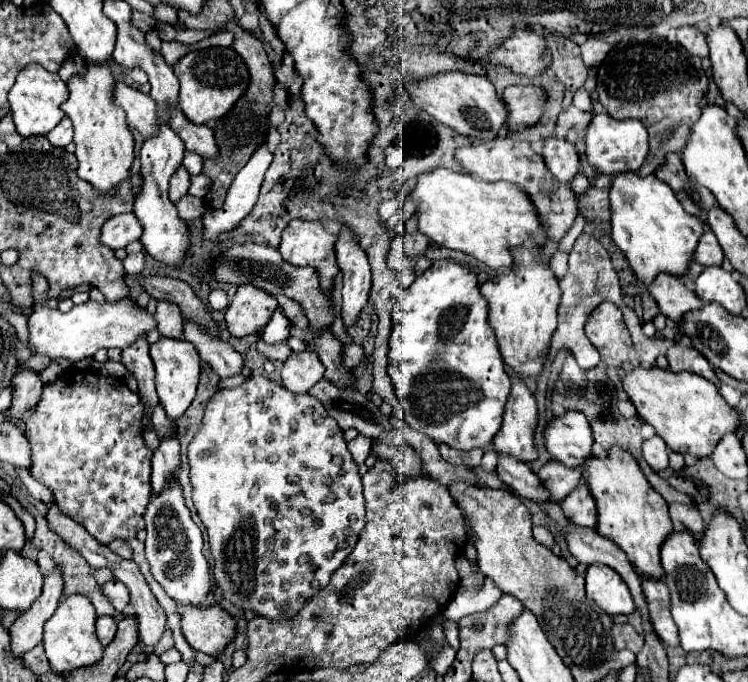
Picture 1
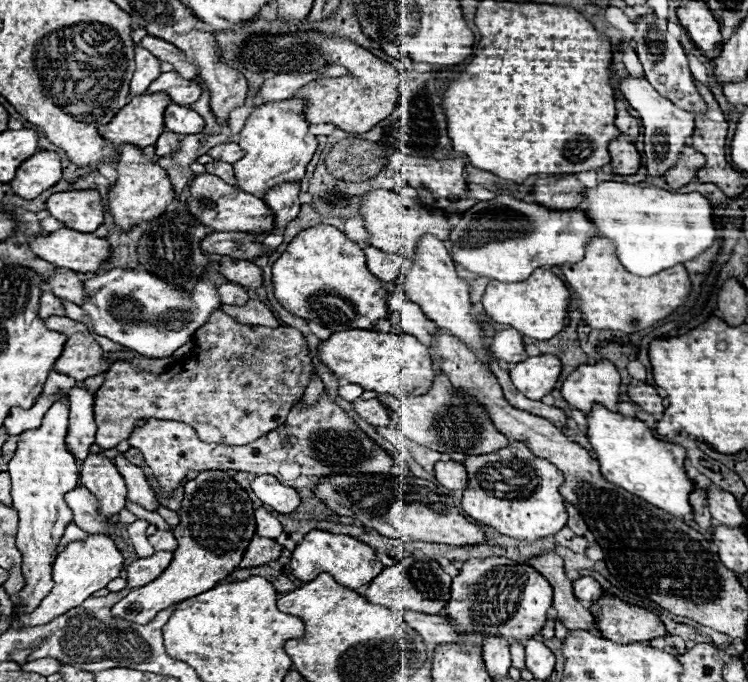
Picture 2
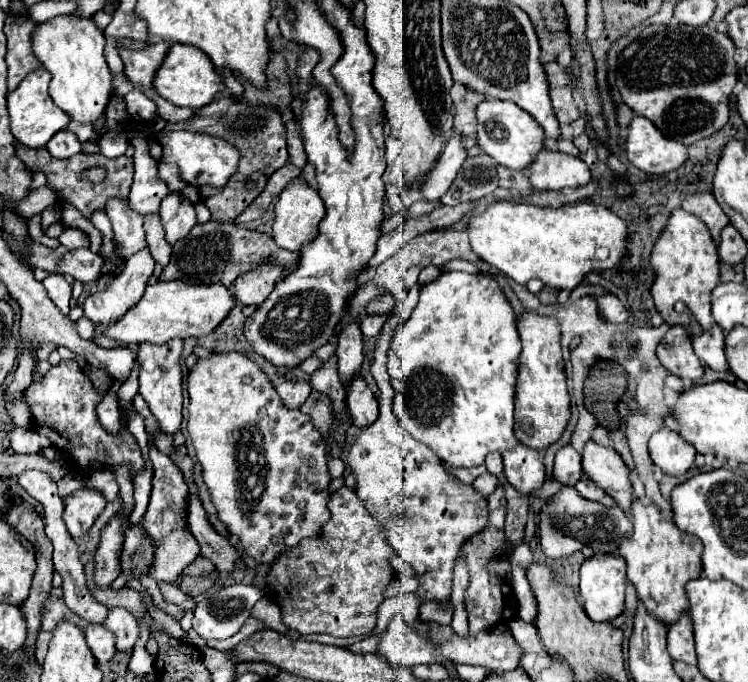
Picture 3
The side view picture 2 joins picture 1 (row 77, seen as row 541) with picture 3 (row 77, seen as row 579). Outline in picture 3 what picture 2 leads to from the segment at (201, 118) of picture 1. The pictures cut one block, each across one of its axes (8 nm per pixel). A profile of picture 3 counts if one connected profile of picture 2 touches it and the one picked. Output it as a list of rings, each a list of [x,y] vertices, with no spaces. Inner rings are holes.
[[[172,44],[168,56],[164,58],[164,64],[160,66],[156,74],[156,92],[170,100],[172,104],[184,108],[199,109],[214,100],[218,92],[224,92],[226,84],[222,74],[216,72],[214,64],[208,60],[204,52],[198,48],[192,48],[190,44]]]

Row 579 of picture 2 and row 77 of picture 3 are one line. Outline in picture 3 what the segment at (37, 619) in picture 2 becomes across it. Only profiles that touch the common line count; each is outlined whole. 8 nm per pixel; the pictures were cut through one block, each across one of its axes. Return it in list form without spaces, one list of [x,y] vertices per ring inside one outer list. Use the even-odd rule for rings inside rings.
[[[56,16],[36,28],[34,36],[34,54],[44,64],[44,68],[52,74],[50,98],[54,104],[64,110],[78,124],[94,124],[98,122],[114,92],[114,76],[104,58],[106,38],[96,28],[92,20],[78,20],[78,16]]]

